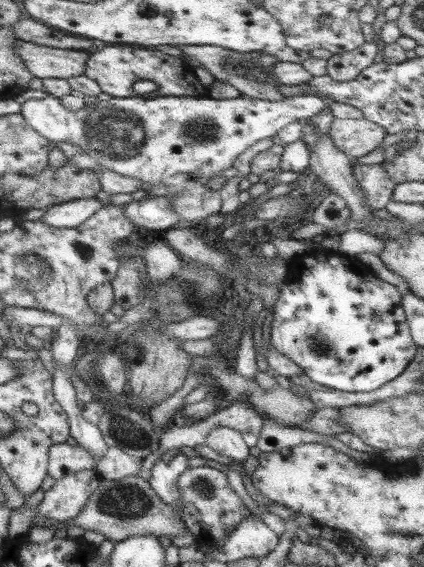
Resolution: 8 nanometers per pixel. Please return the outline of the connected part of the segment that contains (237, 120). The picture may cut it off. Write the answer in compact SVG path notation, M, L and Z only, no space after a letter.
M101 92L99 96L95 97L95 102L91 106L84 106L82 110L77 110L76 112L70 112L66 110L58 100L57 97L52 95L47 95L45 98L40 100L25 100L21 104L21 110L19 110L19 115L25 120L25 123L32 129L35 130L42 138L45 138L49 142L55 143L73 143L73 145L78 146L83 154L87 155L89 159L94 160L96 163L96 170L100 167L107 169L107 171L113 171L117 175L123 177L133 177L139 179L141 183L149 183L153 186L167 186L169 190L172 190L171 195L165 195L169 199L169 205L173 207L173 211L177 213L179 221L186 220L187 222L194 222L196 220L201 220L207 218L209 215L216 214L220 210L221 198L218 191L209 190L207 188L207 182L211 178L216 178L220 176L219 174L223 169L232 168L231 164L233 160L240 154L241 151L248 148L251 144L262 140L263 138L273 137L282 127L290 124L294 121L299 121L302 119L311 119L315 114L322 112L326 107L328 108L329 100L325 98L319 98L317 95L295 95L285 97L284 100L277 100L276 102L271 102L269 100L258 100L250 97L242 97L239 95L237 98L231 98L229 100L214 100L208 96L205 97L192 97L192 96L159 96L159 95L147 95L147 96L131 96L128 98L112 98L107 94Z

